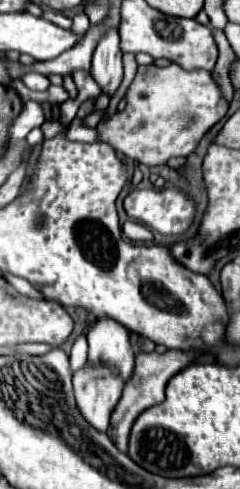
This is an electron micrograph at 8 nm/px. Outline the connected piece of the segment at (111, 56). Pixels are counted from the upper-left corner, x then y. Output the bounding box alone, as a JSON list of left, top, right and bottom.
[92,31,122,95]

